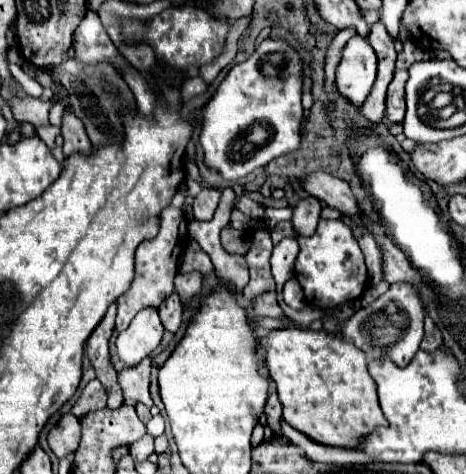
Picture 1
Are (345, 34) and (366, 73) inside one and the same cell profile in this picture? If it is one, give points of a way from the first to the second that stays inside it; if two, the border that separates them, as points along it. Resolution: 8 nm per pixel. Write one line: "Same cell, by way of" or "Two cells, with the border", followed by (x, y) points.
Two cells, with the border (335, 85), (335, 76), (338, 65), (341, 61), (341, 52), (343, 51), (345, 44), (352, 37), (354, 37), (354, 35), (357, 34)

